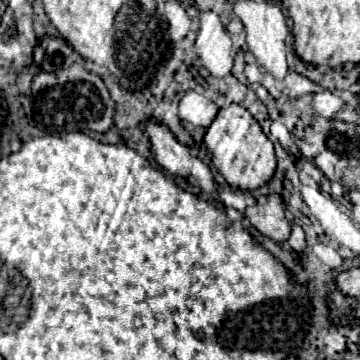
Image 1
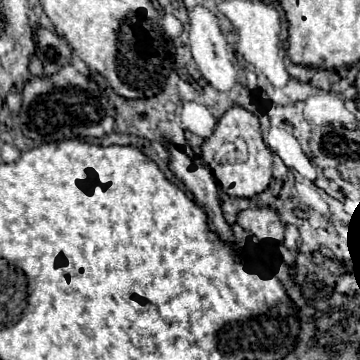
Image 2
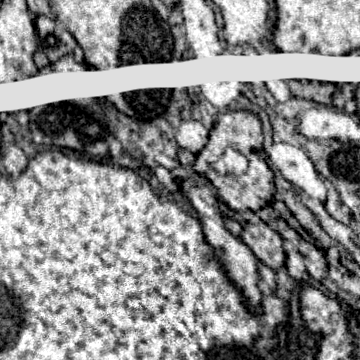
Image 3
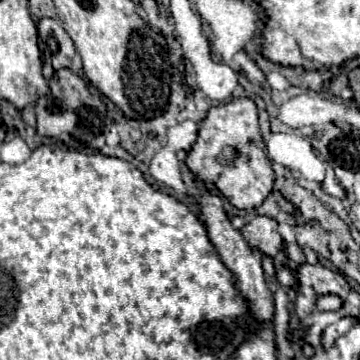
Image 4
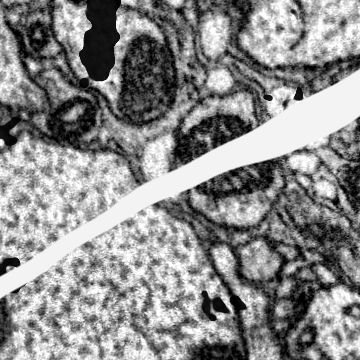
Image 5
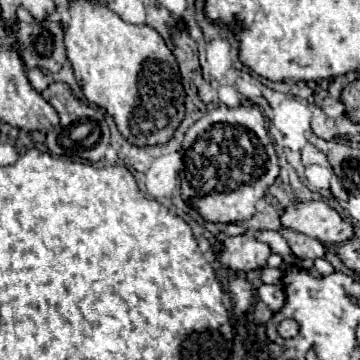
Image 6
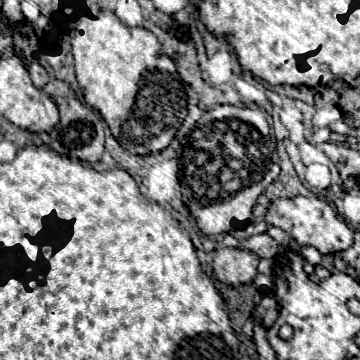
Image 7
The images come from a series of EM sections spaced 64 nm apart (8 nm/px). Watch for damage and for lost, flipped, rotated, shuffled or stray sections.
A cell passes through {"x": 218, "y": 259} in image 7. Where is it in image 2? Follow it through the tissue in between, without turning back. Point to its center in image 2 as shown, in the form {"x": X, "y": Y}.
{"x": 264, "y": 223}

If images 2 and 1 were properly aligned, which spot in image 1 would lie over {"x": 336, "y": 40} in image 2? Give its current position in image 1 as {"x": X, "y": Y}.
{"x": 336, "y": 44}

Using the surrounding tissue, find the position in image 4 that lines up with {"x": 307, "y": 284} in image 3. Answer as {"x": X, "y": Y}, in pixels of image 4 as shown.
{"x": 306, "y": 263}

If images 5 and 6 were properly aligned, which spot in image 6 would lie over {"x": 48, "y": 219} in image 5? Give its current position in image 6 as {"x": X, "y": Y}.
{"x": 53, "y": 227}

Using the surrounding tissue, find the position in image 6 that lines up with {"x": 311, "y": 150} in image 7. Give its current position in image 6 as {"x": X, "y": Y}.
{"x": 312, "y": 151}

